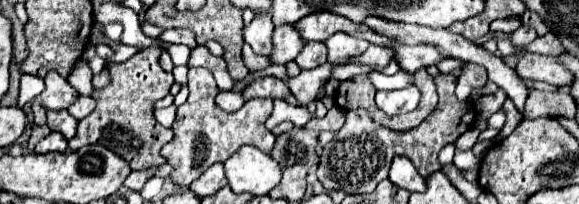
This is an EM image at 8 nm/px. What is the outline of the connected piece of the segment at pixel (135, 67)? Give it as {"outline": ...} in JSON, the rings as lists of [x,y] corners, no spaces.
{"outline":[[[150,46],[124,64],[106,66],[112,80],[108,86],[92,92],[96,108],[90,116],[78,123],[76,136],[68,142],[70,150],[80,150],[88,144],[102,144],[124,158],[132,170],[144,170],[164,164],[160,148],[172,140],[172,130],[158,126],[158,122],[154,120],[154,102],[168,94],[170,86],[174,84],[174,76],[160,68],[160,52],[162,50],[158,46]]]}

